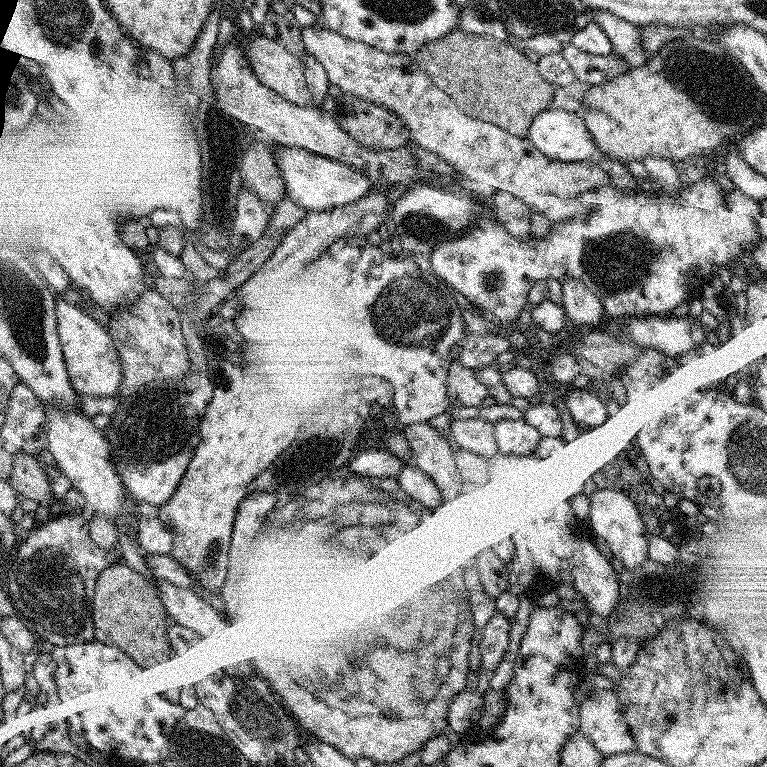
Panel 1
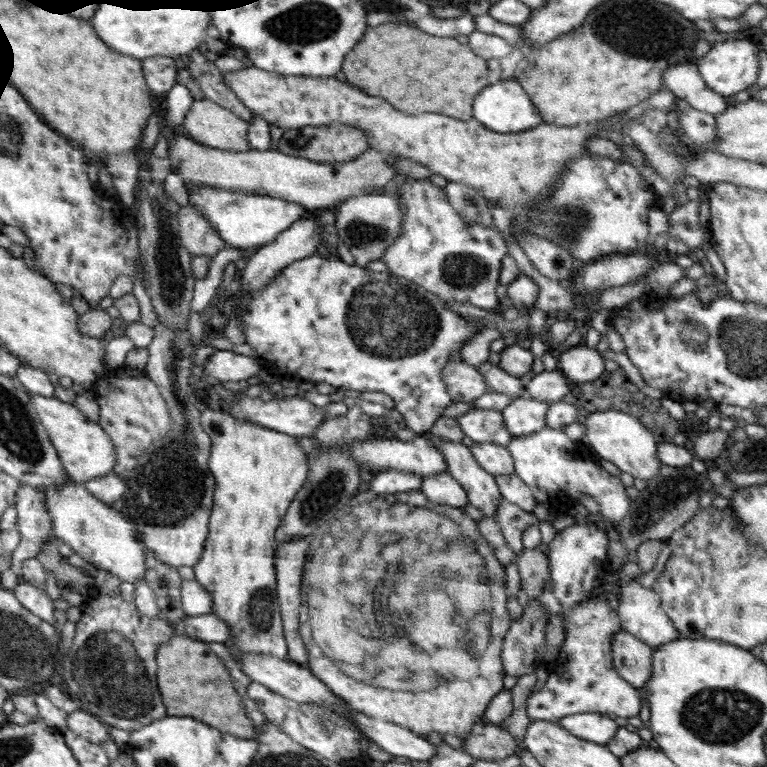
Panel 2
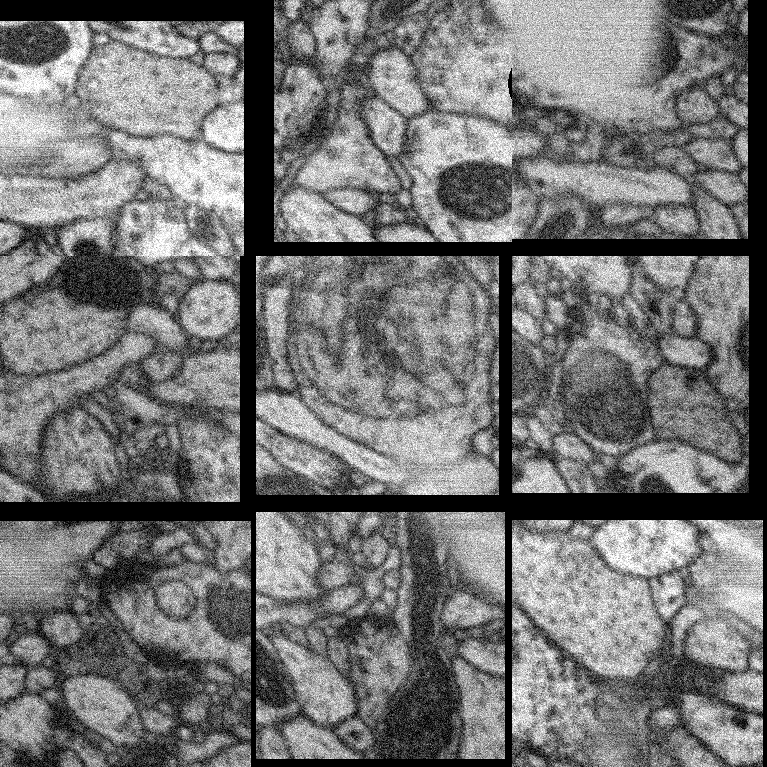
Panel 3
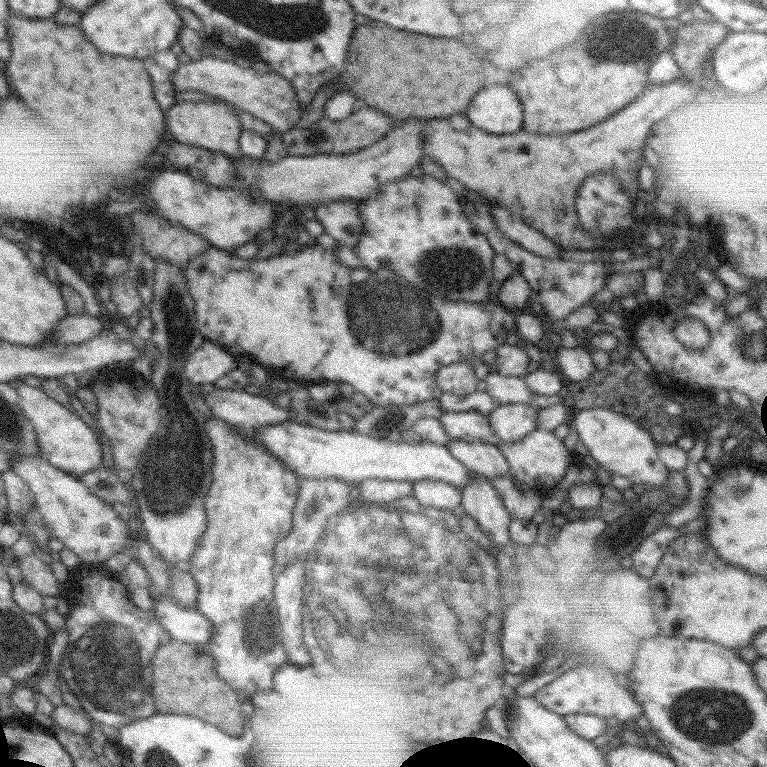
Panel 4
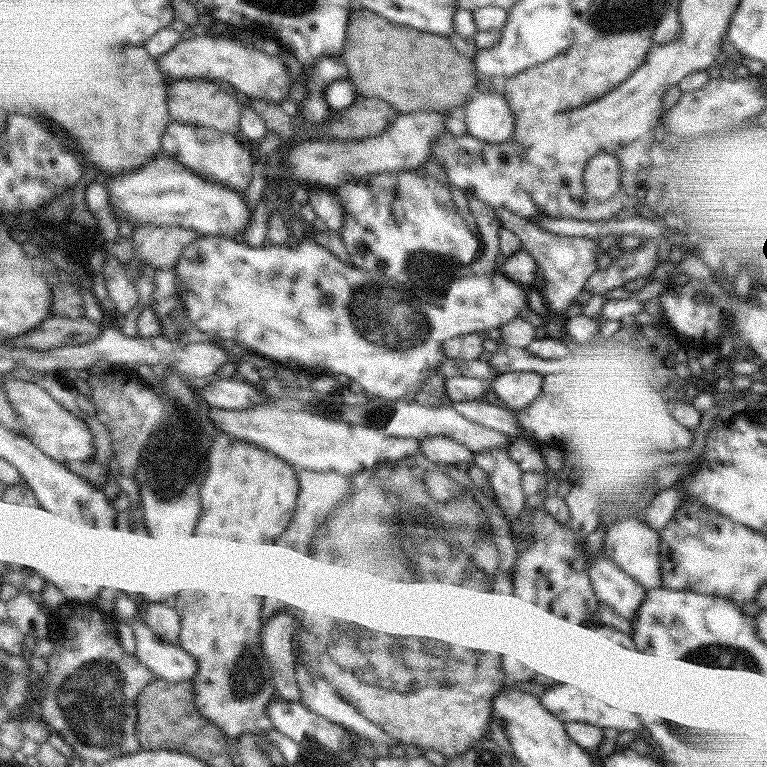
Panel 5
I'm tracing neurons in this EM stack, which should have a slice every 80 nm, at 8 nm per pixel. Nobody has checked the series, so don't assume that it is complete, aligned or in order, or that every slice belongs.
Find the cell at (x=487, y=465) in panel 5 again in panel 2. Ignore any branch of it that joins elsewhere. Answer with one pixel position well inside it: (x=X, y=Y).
(x=483, y=490)

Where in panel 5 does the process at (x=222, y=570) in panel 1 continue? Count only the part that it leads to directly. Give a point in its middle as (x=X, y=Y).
(x=248, y=501)

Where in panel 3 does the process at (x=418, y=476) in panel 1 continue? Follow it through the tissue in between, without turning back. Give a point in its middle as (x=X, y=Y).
(x=682, y=221)

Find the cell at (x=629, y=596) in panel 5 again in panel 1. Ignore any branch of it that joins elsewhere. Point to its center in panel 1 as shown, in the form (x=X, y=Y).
(x=580, y=760)

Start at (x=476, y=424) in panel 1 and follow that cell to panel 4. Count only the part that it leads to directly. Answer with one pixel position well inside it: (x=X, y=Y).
(x=458, y=425)

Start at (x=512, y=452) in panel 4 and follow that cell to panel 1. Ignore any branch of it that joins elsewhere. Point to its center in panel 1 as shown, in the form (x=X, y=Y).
(x=549, y=547)

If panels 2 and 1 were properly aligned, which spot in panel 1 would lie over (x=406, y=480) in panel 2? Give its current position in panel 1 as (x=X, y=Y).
(x=381, y=468)

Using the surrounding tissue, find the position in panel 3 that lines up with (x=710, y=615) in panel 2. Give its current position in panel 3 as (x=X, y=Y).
(x=472, y=90)

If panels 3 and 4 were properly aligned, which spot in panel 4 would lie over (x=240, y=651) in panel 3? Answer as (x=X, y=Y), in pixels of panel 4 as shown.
(x=757, y=386)

